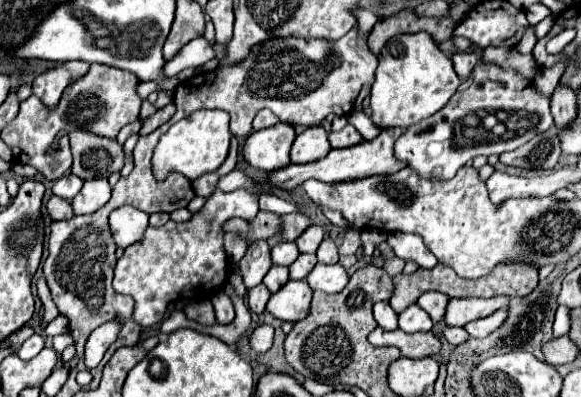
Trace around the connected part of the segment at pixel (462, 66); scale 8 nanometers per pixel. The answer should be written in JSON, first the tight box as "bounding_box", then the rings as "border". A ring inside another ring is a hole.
{"bounding_box":[451,53,479,81],"border":[[[455,53],[455,55],[451,55],[451,61],[453,61],[453,67],[455,67],[459,79],[465,81],[469,77],[471,69],[477,65],[479,57],[475,53]]]}

